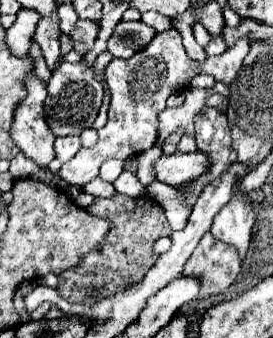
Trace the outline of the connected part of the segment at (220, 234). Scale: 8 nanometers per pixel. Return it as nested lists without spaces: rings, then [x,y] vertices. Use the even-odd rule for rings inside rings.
[[[237,181],[229,205],[225,205],[213,219],[211,233],[219,241],[233,245],[239,251],[239,255],[245,257],[251,241],[253,223],[255,223],[255,215],[251,209],[251,199],[241,191],[241,185]]]

